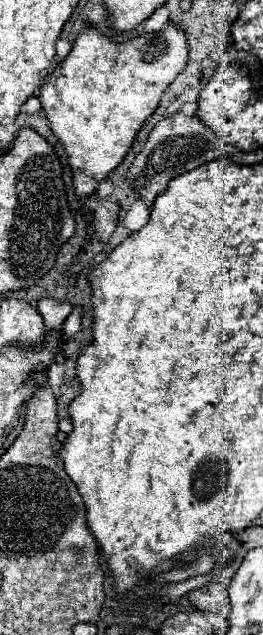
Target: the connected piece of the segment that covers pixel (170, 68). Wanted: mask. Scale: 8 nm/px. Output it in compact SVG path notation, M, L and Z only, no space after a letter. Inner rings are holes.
M166 25L160 33L154 35L144 33L122 45L112 43L92 27L84 29L78 35L68 57L52 71L52 75L40 87L38 99L42 101L42 109L46 113L46 119L50 121L52 133L66 151L68 165L72 169L72 183L80 199L92 195L96 191L96 185L124 159L138 129L156 111L164 89L176 79L176 75L182 73L186 61L186 37L182 29L176 29L174 25Z

